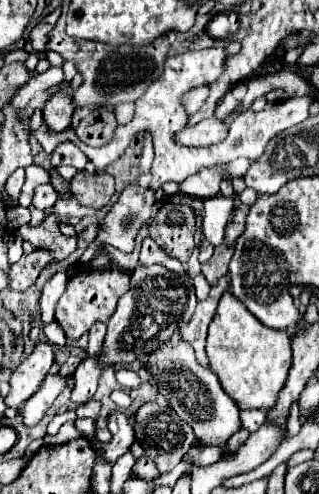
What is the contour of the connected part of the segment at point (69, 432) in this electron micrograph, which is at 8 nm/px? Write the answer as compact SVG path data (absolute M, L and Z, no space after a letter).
M68 421L60 428L56 435L47 434L43 440L46 445L58 445L79 437L84 437L84 435L75 428L73 421Z

